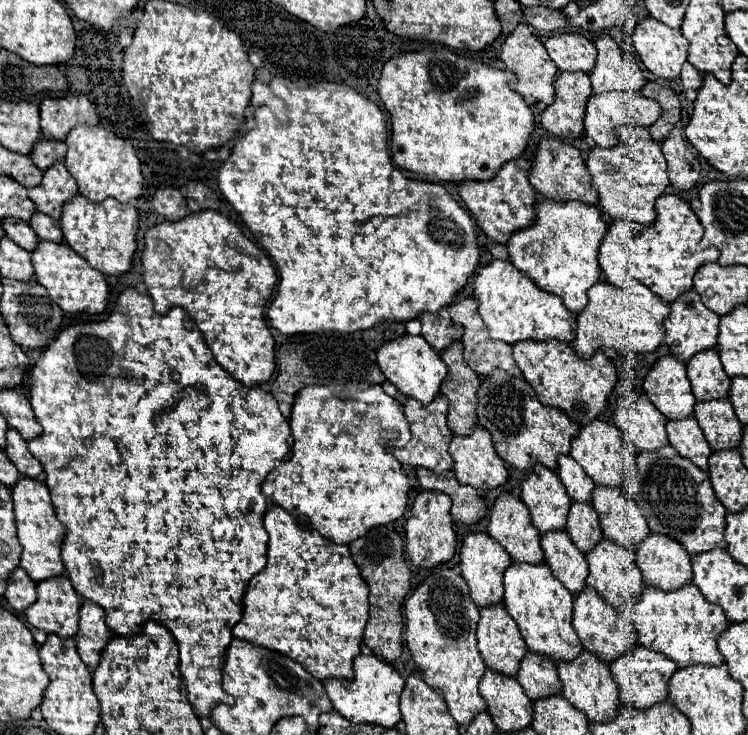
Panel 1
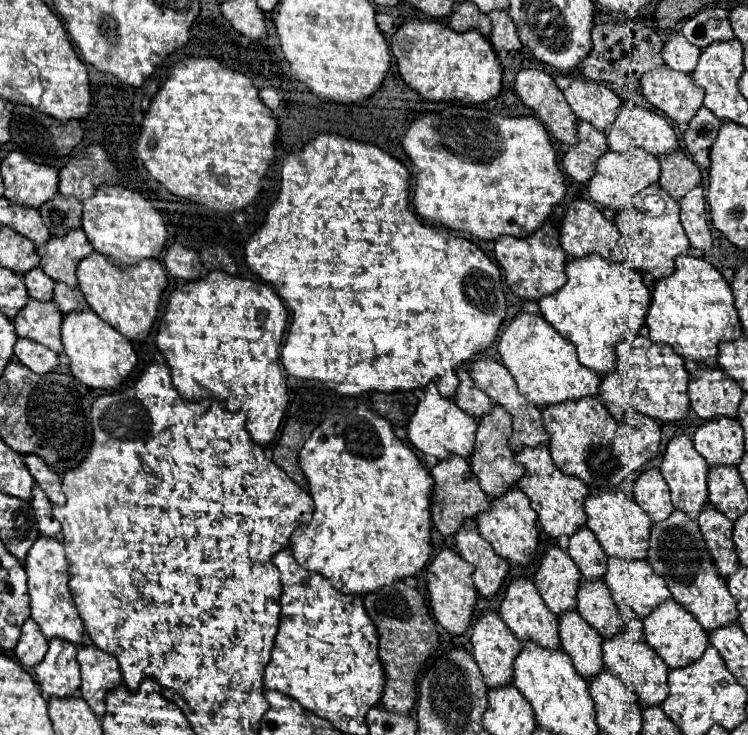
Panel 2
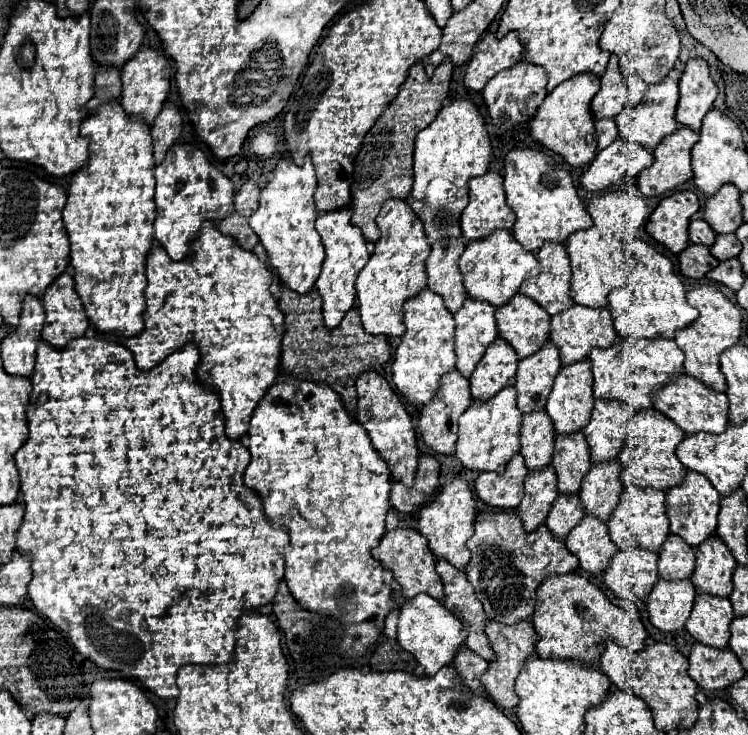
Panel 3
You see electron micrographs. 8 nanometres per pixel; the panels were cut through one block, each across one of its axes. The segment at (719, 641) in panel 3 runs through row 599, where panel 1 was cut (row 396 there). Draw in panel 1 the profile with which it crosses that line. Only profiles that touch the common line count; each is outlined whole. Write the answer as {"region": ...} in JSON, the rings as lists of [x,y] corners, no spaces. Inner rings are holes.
{"region":[[[708,348],[694,354],[686,362],[686,368],[696,400],[712,400],[718,396],[728,398],[730,378],[722,368],[716,348]]]}

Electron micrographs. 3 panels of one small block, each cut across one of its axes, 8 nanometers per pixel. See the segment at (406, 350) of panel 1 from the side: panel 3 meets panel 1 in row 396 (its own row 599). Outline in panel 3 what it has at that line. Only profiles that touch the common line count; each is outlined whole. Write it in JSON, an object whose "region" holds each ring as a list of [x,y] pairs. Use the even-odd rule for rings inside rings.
{"region":[[[418,594],[416,598],[404,602],[400,610],[400,620],[398,620],[398,644],[410,652],[418,664],[426,670],[428,676],[434,676],[442,666],[450,666],[456,652],[466,644],[466,628],[462,626],[460,620],[448,612],[442,602],[434,600],[428,594]]]}

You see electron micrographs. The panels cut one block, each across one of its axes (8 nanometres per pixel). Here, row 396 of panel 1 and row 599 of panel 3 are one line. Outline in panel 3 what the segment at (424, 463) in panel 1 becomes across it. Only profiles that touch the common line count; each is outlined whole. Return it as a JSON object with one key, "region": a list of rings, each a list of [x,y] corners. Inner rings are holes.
{"region":[[[392,530],[384,534],[380,540],[378,548],[372,552],[374,560],[378,560],[386,570],[394,574],[394,580],[402,586],[404,598],[414,598],[416,594],[430,594],[436,600],[444,602],[444,590],[442,590],[442,580],[436,574],[436,556],[428,548],[428,540],[418,532],[418,530]]]}

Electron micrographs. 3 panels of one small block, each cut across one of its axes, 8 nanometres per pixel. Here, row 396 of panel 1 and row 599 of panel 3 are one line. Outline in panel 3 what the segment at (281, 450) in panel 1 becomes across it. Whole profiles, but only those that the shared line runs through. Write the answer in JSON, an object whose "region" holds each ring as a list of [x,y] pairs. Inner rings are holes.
{"region":[[[76,338],[66,350],[56,350],[50,344],[40,342],[28,408],[30,436],[16,452],[16,468],[26,506],[16,550],[20,554],[28,554],[32,560],[30,566],[34,578],[28,586],[28,596],[34,608],[66,632],[84,658],[92,660],[102,670],[118,672],[124,680],[142,682],[162,700],[178,698],[176,674],[182,666],[218,666],[234,660],[238,618],[244,612],[258,612],[262,606],[272,604],[278,584],[284,578],[284,548],[288,546],[286,530],[272,530],[272,524],[264,518],[258,494],[250,492],[242,482],[244,470],[250,464],[250,452],[240,442],[228,440],[224,434],[224,416],[218,394],[206,390],[196,380],[198,360],[200,354],[196,344],[186,344],[180,352],[170,354],[152,370],[140,372],[134,364],[132,352],[116,340]]]}

